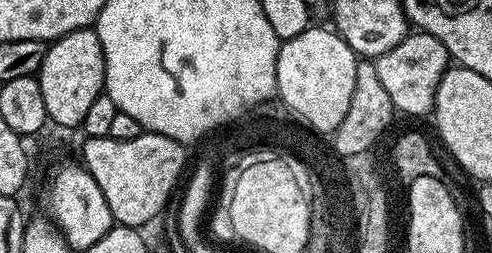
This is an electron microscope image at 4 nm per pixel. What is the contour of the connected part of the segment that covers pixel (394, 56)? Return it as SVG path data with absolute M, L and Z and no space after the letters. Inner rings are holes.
M421 32L407 33L406 38L396 44L396 48L388 48L388 52L381 54L374 62L376 73L388 91L395 111L399 115L411 114L414 118L421 114L429 115L433 111L436 88L451 66L452 59L444 44L440 44L436 36Z

